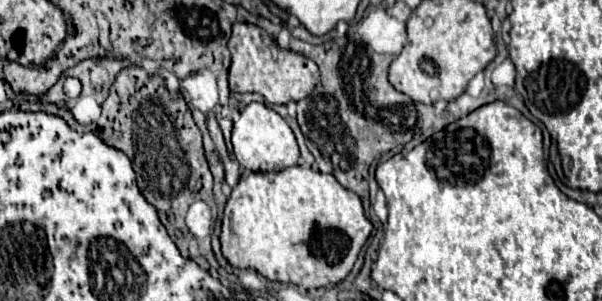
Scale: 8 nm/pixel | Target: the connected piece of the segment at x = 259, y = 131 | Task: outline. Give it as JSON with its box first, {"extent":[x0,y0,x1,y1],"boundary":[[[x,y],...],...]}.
{"extent":[232,102,300,172],"boundary":[[[258,102],[248,104],[240,114],[240,120],[234,122],[232,146],[234,146],[236,160],[246,170],[252,172],[278,172],[288,166],[294,166],[300,156],[294,132],[286,124],[286,120],[280,114],[276,114],[272,108]]]}

